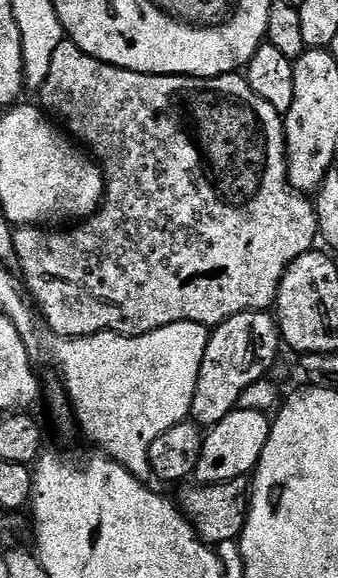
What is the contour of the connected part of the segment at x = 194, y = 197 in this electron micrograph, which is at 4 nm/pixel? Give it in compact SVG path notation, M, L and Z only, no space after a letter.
M64 40L52 55L52 68L48 72L48 80L44 80L40 97L43 107L51 106L66 121L65 129L93 155L102 167L102 176L106 180L102 204L91 218L62 229L23 226L16 234L17 245L24 251L24 262L34 266L35 280L50 282L54 318L58 321L57 337L83 338L103 334L105 330L116 334L147 334L173 322L198 322L201 326L213 328L249 310L269 311L278 301L280 280L286 269L297 258L315 249L320 238L318 212L315 203L311 199L309 202L305 193L295 190L286 177L283 115L278 114L272 104L260 100L241 73L215 78L190 78L187 74L141 74L96 60L85 54L75 42Z

